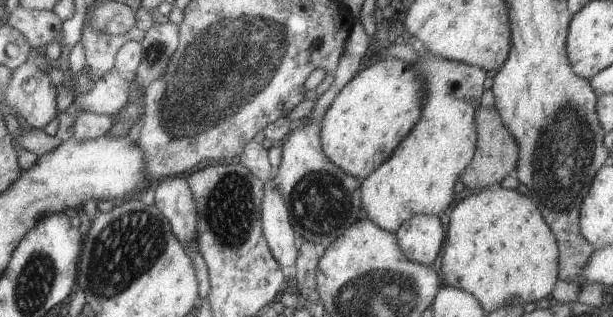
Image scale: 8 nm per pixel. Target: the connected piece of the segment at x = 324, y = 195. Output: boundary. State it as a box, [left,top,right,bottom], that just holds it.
[271,18,371,251]

